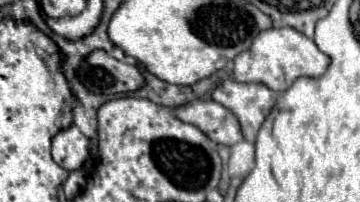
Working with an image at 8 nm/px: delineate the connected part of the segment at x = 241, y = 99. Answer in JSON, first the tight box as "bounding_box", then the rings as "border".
{"bounding_box":[212,78,278,142],"border":[[[230,78],[212,92],[212,98],[236,114],[244,138],[254,142],[260,126],[278,102],[278,92],[264,84],[242,84]]]}

